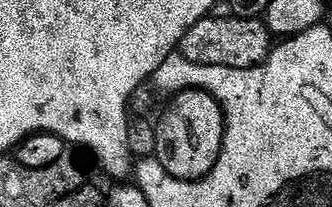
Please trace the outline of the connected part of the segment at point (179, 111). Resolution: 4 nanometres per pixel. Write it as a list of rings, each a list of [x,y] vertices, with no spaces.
[[[194,88],[180,92],[167,108],[167,113],[157,120],[157,150],[154,159],[158,167],[164,168],[178,180],[204,180],[213,170],[221,154],[225,122],[221,107],[208,92]]]

